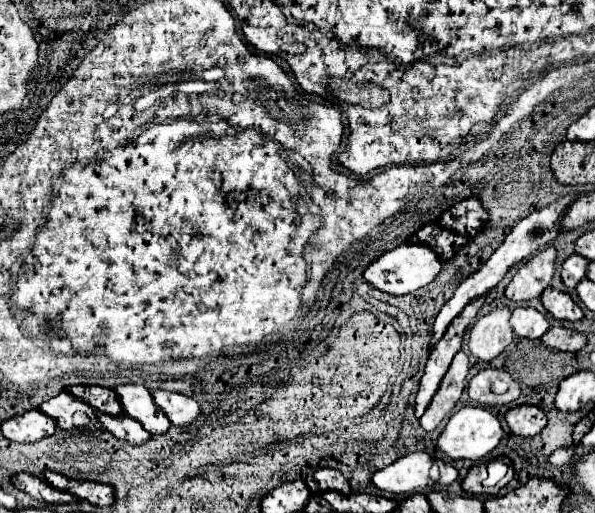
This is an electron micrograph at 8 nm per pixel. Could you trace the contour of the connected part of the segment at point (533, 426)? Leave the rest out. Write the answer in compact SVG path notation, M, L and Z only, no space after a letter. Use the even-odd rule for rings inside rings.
M519 405L505 413L507 425L515 435L533 437L547 425L547 415L535 405Z

